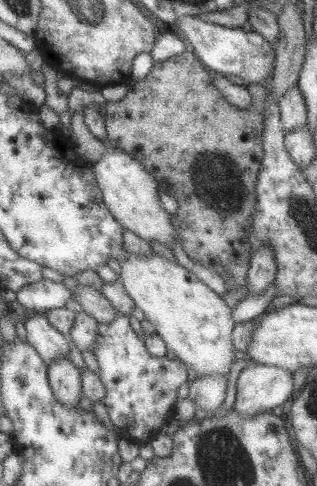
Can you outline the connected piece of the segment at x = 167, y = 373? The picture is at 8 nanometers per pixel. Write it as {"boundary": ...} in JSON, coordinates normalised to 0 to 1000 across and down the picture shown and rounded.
{"boundary":[[[366,642],[347,665],[312,665],[290,724],[309,747],[312,784],[331,811],[319,829],[334,837],[347,868],[382,899],[451,914],[479,905],[511,872],[549,856],[562,823],[555,800],[593,786],[590,753],[568,741],[479,733],[461,720],[445,689],[407,665],[404,650],[379,642]]]}

